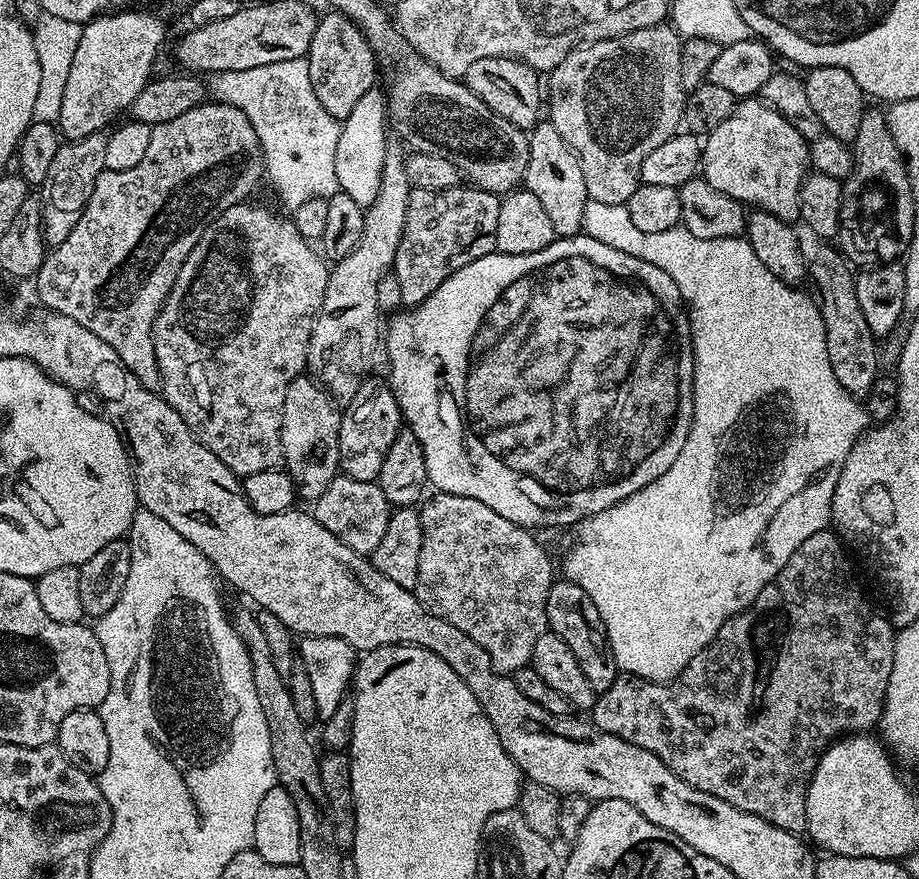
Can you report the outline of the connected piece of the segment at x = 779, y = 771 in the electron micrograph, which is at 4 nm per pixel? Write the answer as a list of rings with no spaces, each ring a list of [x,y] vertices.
[[[832,530],[810,534],[810,538],[806,538],[806,542],[802,542],[802,546],[798,546],[798,550],[794,550],[790,554],[786,566],[782,566],[778,570],[778,574],[774,577],[778,596],[780,596],[778,600],[786,600],[786,604],[784,604],[786,608],[782,610],[782,616],[778,620],[780,626],[776,626],[776,634],[768,632],[766,636],[760,634],[756,638],[758,646],[754,646],[754,650],[752,650],[752,654],[756,654],[756,656],[746,656],[746,668],[742,674],[724,674],[726,676],[724,684],[720,688],[712,688],[716,684],[710,684],[710,682],[714,682],[712,674],[708,674],[708,680],[704,678],[706,672],[702,668],[704,660],[702,660],[700,652],[694,654],[694,658],[681,670],[676,679],[667,682],[643,680],[637,676],[620,674],[617,675],[614,686],[610,686],[610,690],[597,695],[590,713],[591,723],[604,732],[614,734],[634,746],[642,746],[642,750],[650,750],[650,754],[662,758],[662,762],[666,762],[666,766],[670,766],[670,770],[674,770],[674,774],[678,774],[678,778],[682,778],[690,786],[694,786],[706,794],[714,794],[714,798],[722,798],[722,802],[730,802],[730,806],[738,806],[738,810],[758,814],[758,818],[766,818],[766,822],[770,822],[782,830],[797,834],[807,833],[806,798],[808,797],[808,783],[812,780],[820,755],[837,738],[853,734],[868,734],[879,725],[880,715],[884,713],[884,699],[890,682],[890,670],[894,666],[897,629],[889,617],[888,621],[882,613],[875,612],[871,602],[864,597],[864,592],[860,589],[855,574],[852,573],[852,564],[848,561],[848,556],[844,553],[839,539],[841,540],[841,537]]]

